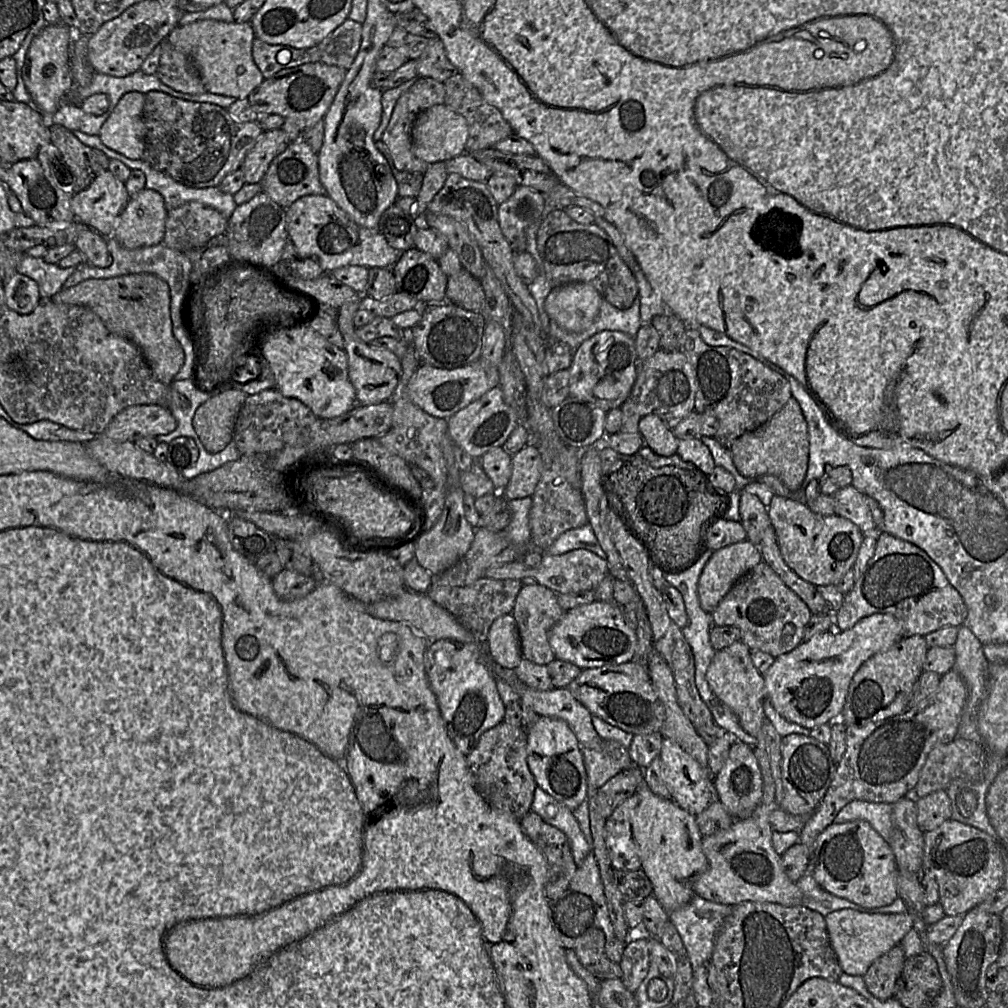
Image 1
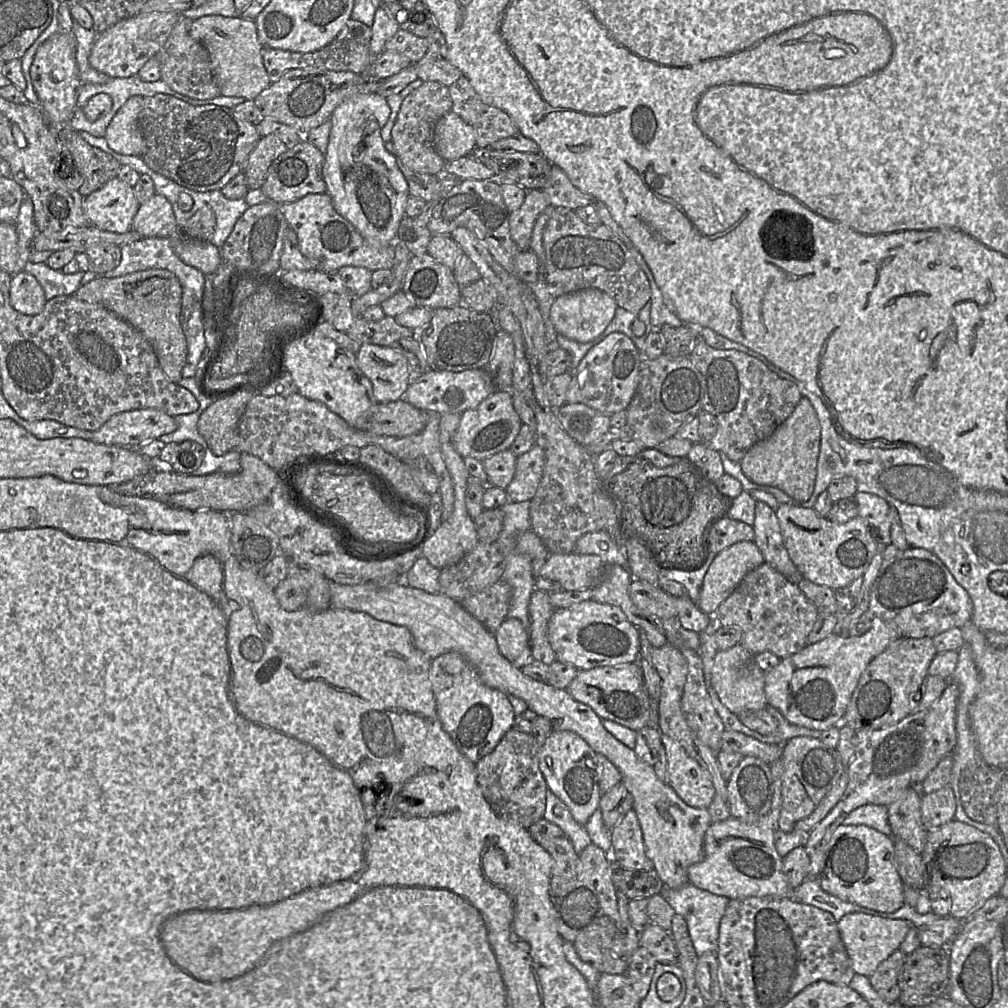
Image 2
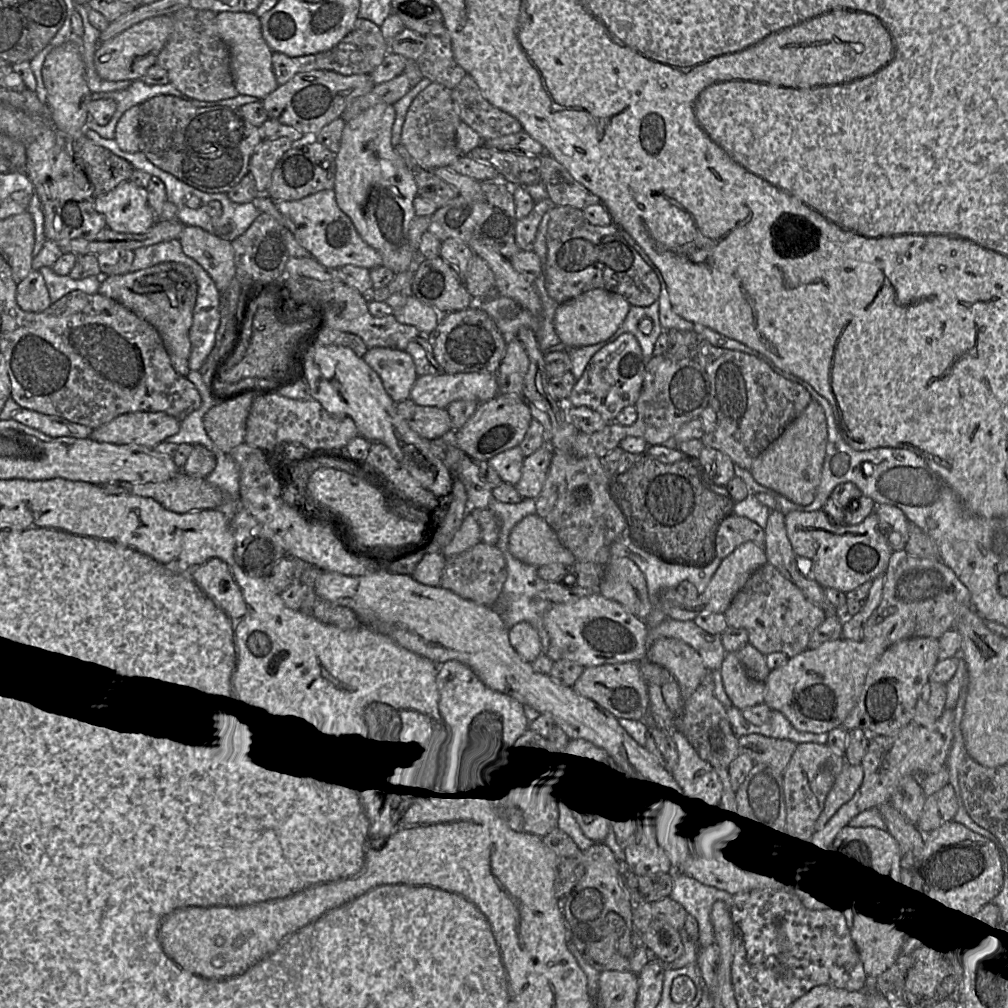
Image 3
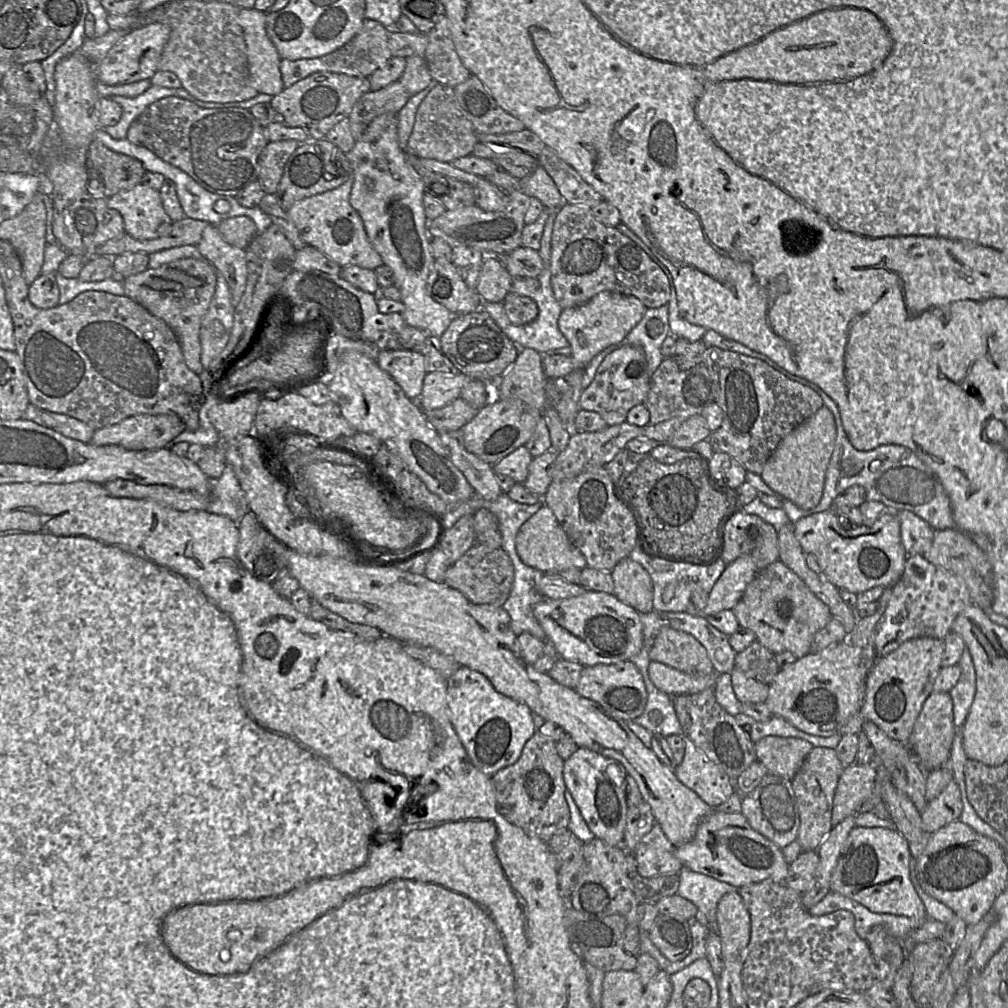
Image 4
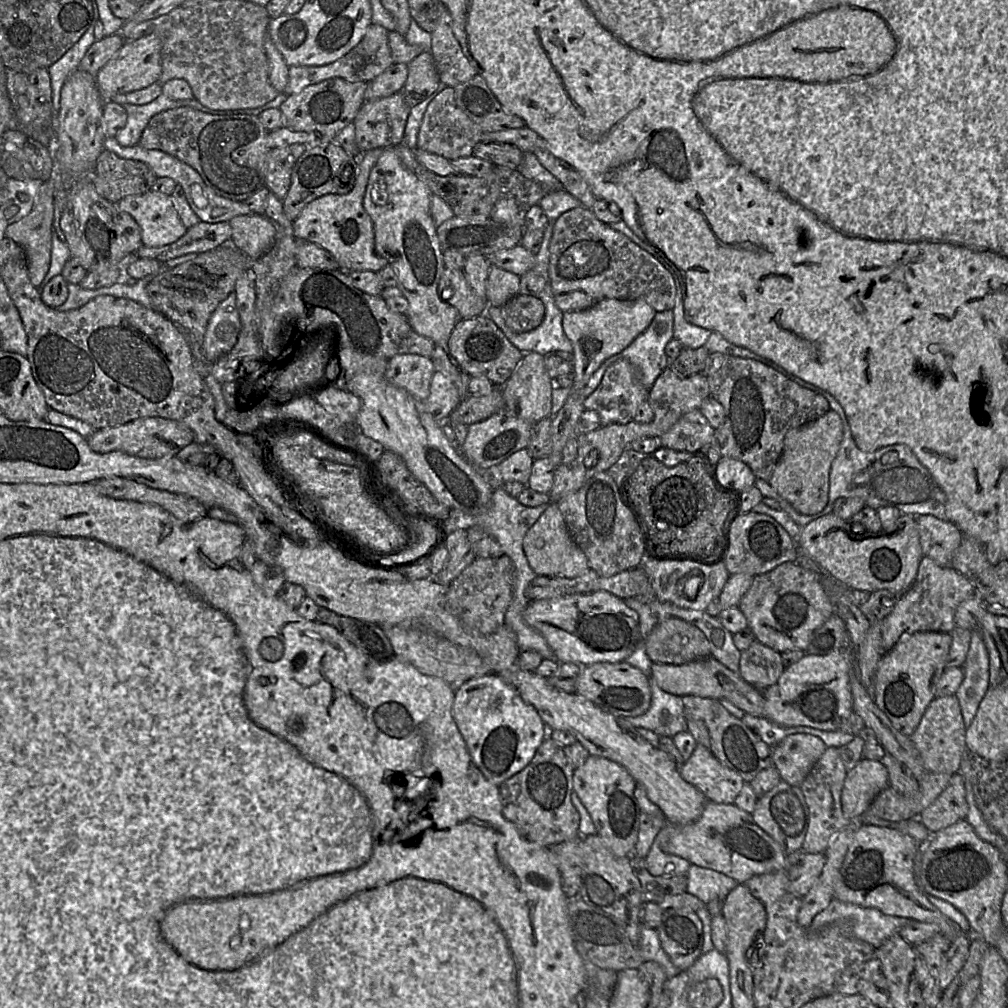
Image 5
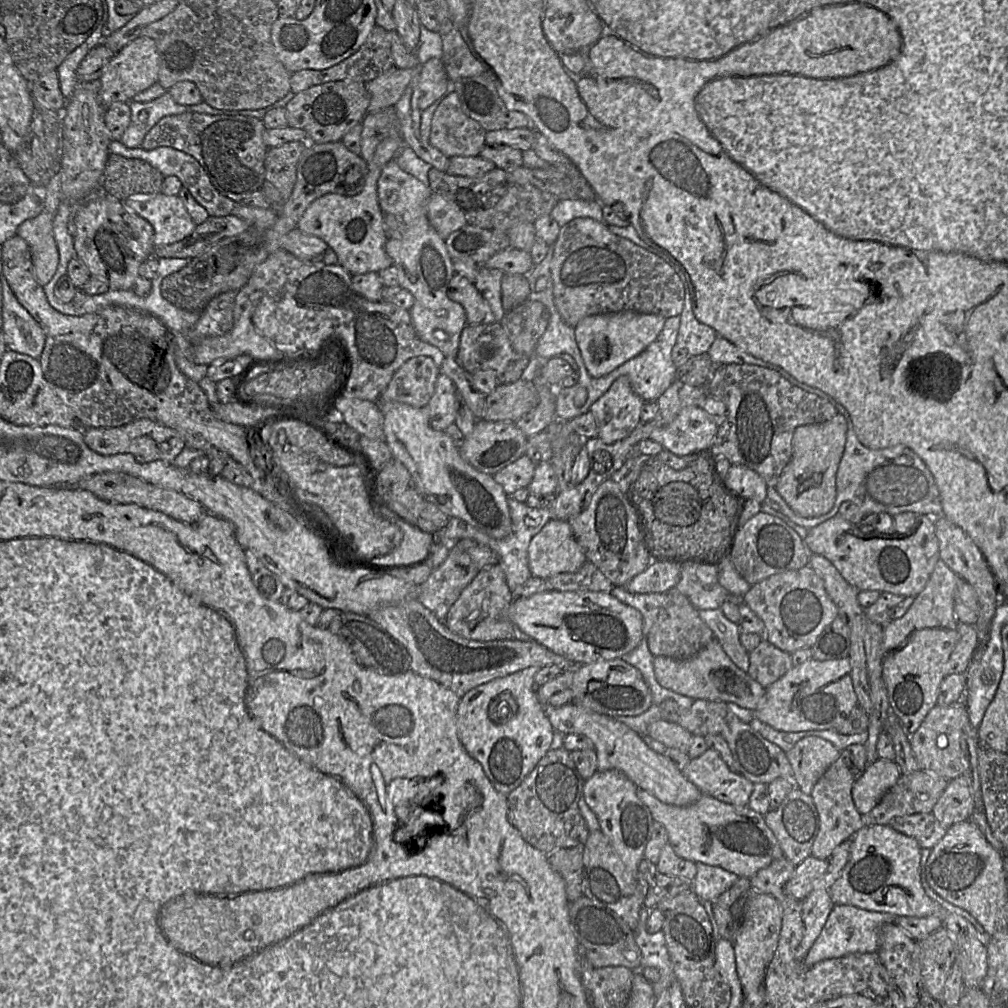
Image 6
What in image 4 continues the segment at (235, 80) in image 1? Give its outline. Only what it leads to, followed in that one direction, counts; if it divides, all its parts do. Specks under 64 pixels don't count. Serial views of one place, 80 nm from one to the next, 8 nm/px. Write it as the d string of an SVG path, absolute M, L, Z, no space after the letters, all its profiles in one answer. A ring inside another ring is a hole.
M245 8L239 11L239 23L244 31L249 79L259 93L275 96L282 92L284 84L280 71L281 57L266 31L267 12Z

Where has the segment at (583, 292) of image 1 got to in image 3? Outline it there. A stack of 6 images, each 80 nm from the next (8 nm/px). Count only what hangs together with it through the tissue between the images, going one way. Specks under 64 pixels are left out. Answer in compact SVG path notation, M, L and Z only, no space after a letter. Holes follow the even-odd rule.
M593 289L559 304L554 317L555 330L566 348L594 345L613 336L630 308L630 304L621 295Z

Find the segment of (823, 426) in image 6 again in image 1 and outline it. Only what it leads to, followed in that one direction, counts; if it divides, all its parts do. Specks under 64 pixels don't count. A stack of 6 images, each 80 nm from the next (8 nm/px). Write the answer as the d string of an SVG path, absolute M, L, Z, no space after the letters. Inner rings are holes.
M790 398L767 422L738 437L730 446L733 463L744 477L756 480L773 475L791 491L799 490L809 462L808 425L798 401Z

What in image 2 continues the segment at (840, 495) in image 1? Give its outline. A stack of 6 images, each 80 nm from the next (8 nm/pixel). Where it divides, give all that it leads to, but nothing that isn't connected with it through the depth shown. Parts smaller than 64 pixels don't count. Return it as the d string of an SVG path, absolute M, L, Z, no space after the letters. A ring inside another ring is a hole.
M865 492L854 495L858 507L858 517L864 519L871 536L884 548L891 542L890 529L894 521L894 508L884 499Z

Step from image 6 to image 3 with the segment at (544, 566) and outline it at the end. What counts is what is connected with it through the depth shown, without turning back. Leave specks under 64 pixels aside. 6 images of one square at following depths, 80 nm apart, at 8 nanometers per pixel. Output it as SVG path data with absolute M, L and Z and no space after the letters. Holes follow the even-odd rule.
M536 514L525 517L514 527L509 536L508 546L510 553L516 559L536 568L549 564L571 566L577 561L575 556L560 543L547 522Z

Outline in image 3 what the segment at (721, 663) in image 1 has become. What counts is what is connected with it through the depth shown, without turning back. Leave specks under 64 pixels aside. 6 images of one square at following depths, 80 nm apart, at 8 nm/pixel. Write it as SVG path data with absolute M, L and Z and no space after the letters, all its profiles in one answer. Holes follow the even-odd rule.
M727 652L719 670L725 692L732 706L743 710L762 704L766 685L751 678L737 658L736 652Z

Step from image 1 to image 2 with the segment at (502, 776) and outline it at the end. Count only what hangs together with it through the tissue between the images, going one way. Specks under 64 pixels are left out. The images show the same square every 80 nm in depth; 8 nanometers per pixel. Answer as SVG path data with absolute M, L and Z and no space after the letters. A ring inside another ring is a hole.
M510 729L495 749L475 763L477 783L492 810L524 828L544 818L548 787L539 769L540 744L531 733Z

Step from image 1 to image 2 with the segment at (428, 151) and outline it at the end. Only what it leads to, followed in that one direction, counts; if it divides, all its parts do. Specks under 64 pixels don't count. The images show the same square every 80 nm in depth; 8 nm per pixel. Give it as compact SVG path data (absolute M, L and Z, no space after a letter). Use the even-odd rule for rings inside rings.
M449 111L436 122L432 140L436 152L450 161L468 155L476 147L476 132L460 116Z

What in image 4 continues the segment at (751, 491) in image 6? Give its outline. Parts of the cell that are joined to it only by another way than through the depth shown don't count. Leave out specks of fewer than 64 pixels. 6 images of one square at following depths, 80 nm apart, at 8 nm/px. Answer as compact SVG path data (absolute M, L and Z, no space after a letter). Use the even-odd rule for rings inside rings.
M714 452L708 460L708 471L712 480L721 487L736 489L746 482L747 470L731 455Z

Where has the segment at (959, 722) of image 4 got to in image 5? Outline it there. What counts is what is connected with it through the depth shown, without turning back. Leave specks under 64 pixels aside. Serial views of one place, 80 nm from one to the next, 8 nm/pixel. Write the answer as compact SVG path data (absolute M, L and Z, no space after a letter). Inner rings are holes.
M972 632L970 646L962 666L964 678L955 693L966 727L972 723L987 692L989 668L989 655L983 638L978 632Z

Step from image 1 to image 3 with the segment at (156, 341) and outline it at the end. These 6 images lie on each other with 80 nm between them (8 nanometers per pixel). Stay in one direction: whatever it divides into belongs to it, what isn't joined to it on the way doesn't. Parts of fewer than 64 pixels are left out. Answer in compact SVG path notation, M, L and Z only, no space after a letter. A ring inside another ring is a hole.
M163 262L126 274L104 276L98 293L119 302L155 327L174 370L185 377L190 373L190 328L197 298L197 282L189 267L177 262Z

